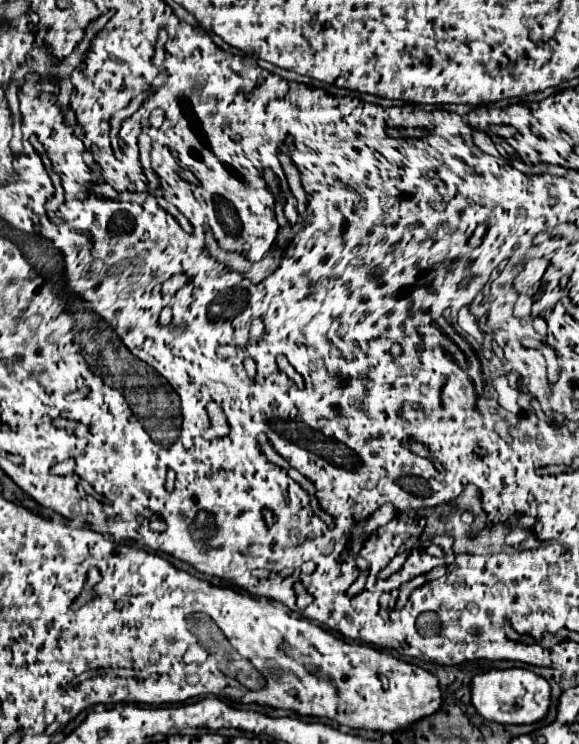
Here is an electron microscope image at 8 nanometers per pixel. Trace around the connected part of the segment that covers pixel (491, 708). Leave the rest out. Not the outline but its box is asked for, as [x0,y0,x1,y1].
[470,668,550,724]

